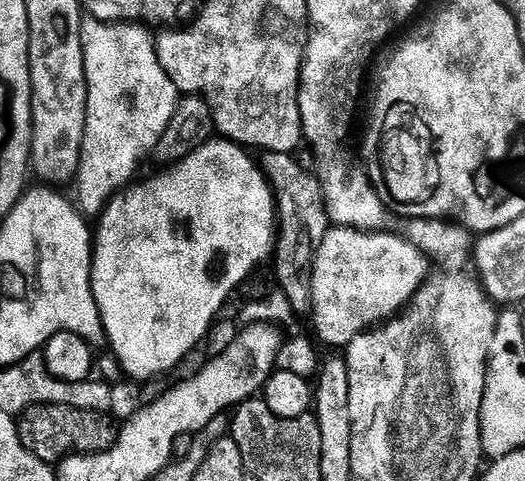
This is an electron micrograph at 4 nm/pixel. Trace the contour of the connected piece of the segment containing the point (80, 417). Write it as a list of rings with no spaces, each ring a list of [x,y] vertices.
[[[61,404],[31,405],[18,418],[20,439],[27,450],[43,462],[54,464],[69,455],[96,454],[108,450],[116,442],[117,427],[112,427],[111,417],[94,411],[84,411]]]

